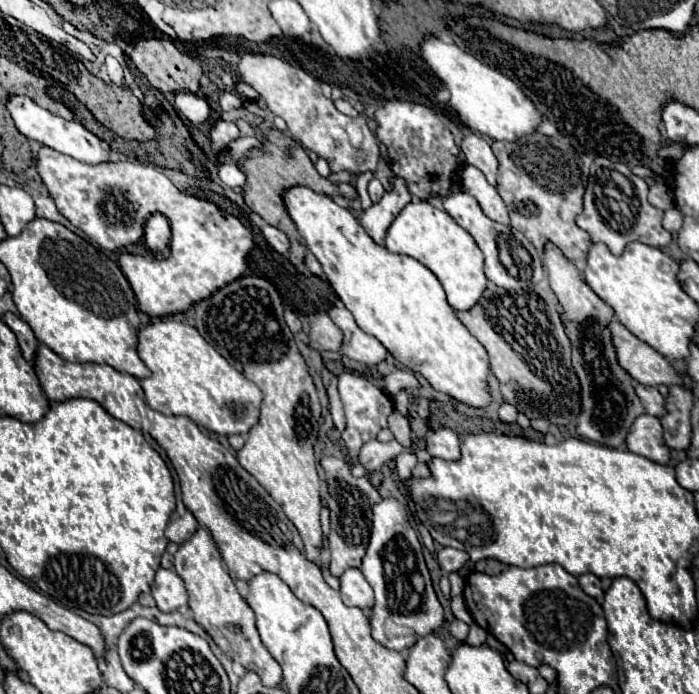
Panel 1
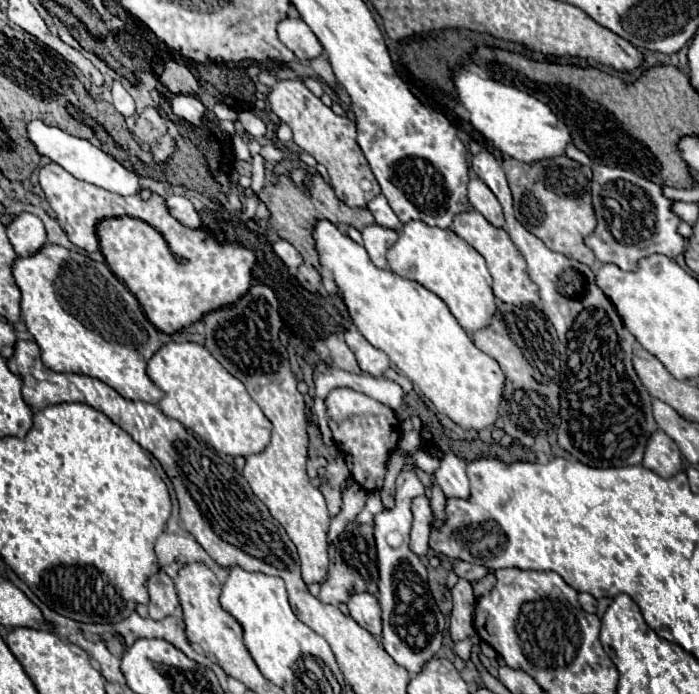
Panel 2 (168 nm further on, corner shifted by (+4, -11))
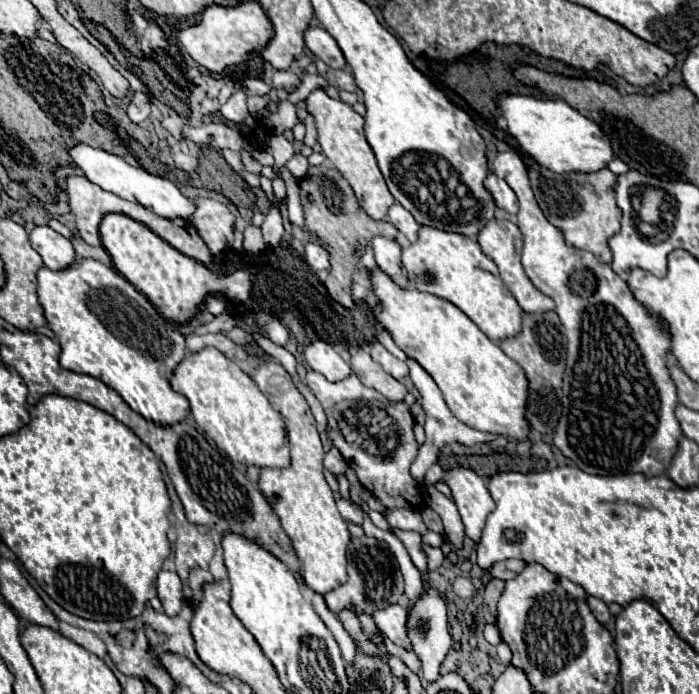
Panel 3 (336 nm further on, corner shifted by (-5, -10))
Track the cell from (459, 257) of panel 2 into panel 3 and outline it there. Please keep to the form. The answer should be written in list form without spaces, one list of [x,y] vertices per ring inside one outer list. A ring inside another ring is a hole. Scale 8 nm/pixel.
[[[421,226],[417,242],[403,248],[403,266],[409,274],[411,288],[453,302],[489,340],[503,340],[519,334],[523,310],[503,284],[495,262],[483,254],[475,236]]]

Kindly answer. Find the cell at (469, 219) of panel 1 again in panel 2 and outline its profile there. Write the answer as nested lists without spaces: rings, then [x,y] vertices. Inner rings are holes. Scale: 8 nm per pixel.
[[[466,211],[466,213],[456,215],[452,231],[456,235],[460,235],[468,245],[472,245],[486,259],[488,271],[490,271],[490,275],[494,279],[494,295],[498,299],[502,299],[504,303],[510,303],[510,305],[526,305],[526,303],[536,303],[538,301],[538,287],[526,275],[524,261],[516,253],[516,247],[512,245],[510,237],[508,237],[508,233],[504,229],[494,227],[478,211]]]

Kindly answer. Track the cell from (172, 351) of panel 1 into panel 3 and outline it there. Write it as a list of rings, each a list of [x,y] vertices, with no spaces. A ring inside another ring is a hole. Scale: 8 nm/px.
[[[203,348],[183,358],[173,370],[171,388],[189,400],[191,418],[233,462],[259,468],[289,466],[289,442],[281,414],[271,408],[257,384],[217,348]]]

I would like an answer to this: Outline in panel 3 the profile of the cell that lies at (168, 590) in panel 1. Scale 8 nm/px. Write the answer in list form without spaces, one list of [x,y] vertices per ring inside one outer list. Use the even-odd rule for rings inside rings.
[[[167,570],[159,572],[157,596],[159,596],[167,616],[179,614],[179,610],[183,606],[183,590],[181,590],[181,580],[179,580],[177,572],[167,572]]]

